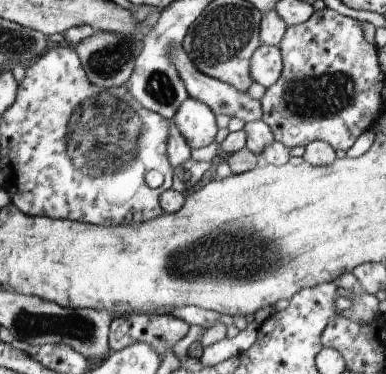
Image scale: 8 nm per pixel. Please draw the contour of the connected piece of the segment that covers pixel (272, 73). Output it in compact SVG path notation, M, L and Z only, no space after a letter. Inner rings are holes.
M260 46L251 57L250 71L254 83L273 87L282 75L283 63L278 46Z

